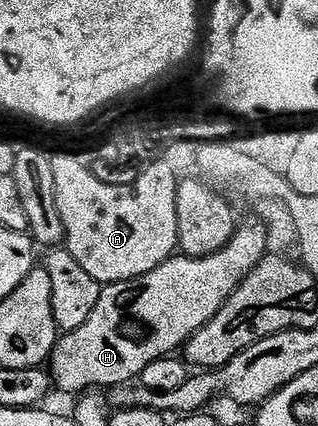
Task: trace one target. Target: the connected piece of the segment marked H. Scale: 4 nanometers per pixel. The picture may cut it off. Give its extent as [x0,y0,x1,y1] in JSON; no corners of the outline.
[50,223,269,394]

